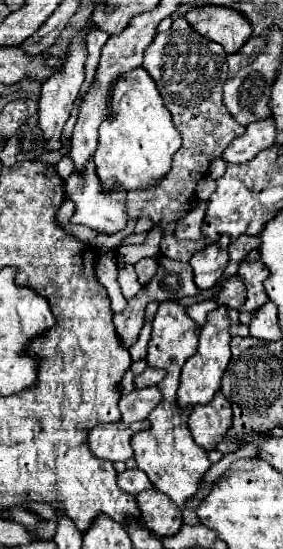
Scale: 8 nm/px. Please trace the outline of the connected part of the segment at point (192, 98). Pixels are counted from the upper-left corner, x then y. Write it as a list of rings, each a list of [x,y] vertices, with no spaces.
[[[175,17],[173,25],[169,31],[165,33],[157,33],[153,43],[147,47],[145,51],[145,61],[143,67],[149,71],[149,75],[153,77],[153,81],[157,83],[157,89],[163,97],[165,107],[171,111],[173,115],[173,125],[177,127],[177,131],[181,133],[183,145],[177,149],[177,153],[173,155],[173,163],[169,173],[153,187],[147,189],[135,189],[135,191],[127,191],[127,215],[131,217],[149,217],[153,223],[163,223],[165,229],[165,237],[161,241],[161,253],[171,257],[171,259],[181,259],[181,261],[189,261],[191,255],[199,249],[205,247],[203,241],[175,241],[173,237],[173,229],[175,229],[175,221],[181,219],[189,207],[191,207],[191,199],[195,199],[195,185],[201,177],[207,175],[207,169],[211,165],[213,159],[219,157],[219,153],[225,151],[225,147],[235,139],[241,137],[245,133],[245,127],[239,125],[231,113],[227,111],[225,103],[223,103],[223,81],[227,79],[227,53],[223,49],[223,45],[199,35],[183,17]]]

